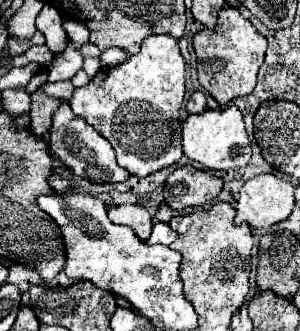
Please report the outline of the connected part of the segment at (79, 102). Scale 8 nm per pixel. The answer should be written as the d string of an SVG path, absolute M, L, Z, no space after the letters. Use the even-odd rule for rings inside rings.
M154 35L128 61L116 67L102 67L88 85L74 89L68 103L74 115L86 119L110 141L120 167L136 177L146 177L182 157L178 109L186 93L184 73L178 41L170 35Z

